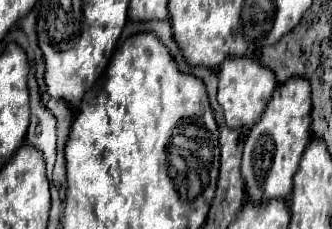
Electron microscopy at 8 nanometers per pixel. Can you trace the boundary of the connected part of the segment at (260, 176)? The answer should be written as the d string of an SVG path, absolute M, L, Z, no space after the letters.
M292 77L290 81L276 87L268 111L262 119L248 131L244 141L242 157L242 177L246 185L246 199L250 203L264 203L270 199L288 199L292 195L292 179L298 171L300 159L312 139L310 133L310 83L302 77Z

